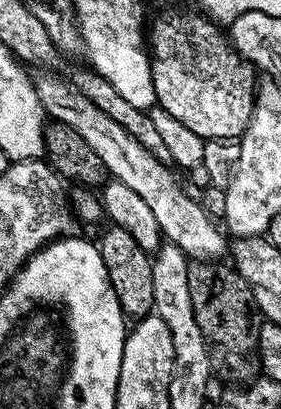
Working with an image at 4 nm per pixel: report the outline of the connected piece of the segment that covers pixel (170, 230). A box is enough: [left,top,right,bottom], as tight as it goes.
[34,73,228,261]

